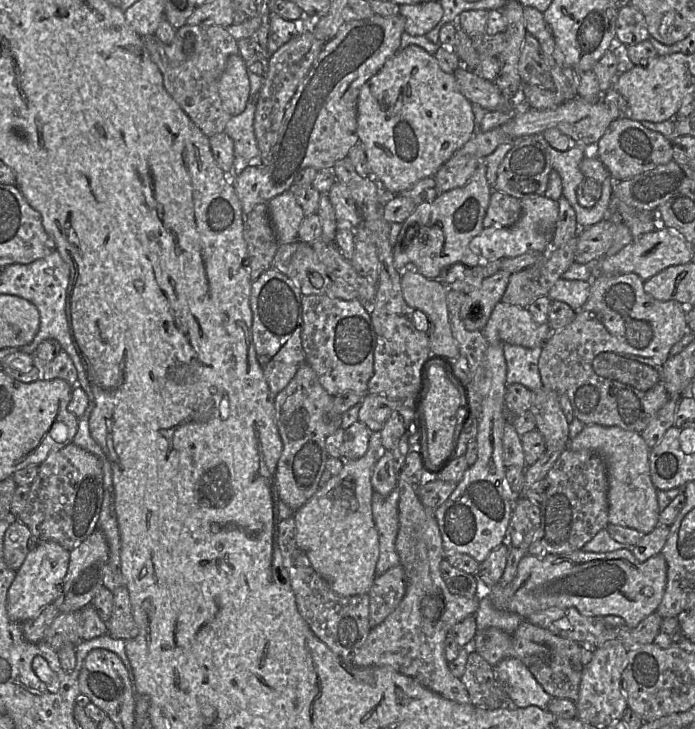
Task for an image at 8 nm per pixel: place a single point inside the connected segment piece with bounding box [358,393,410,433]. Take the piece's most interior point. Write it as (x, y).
(375, 410)

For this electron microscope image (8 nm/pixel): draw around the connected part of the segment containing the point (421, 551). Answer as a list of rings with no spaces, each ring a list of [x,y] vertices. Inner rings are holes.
[[[426,509],[425,522],[417,544],[417,567],[413,571],[413,578],[407,585],[403,599],[382,623],[371,629],[365,642],[353,656],[352,663],[360,667],[389,666],[446,699],[459,704],[467,704],[470,701],[467,688],[462,680],[455,677],[449,670],[444,653],[444,643],[447,634],[455,624],[468,616],[475,615],[479,607],[479,599],[476,596],[464,597],[452,594],[447,588],[440,573],[440,563],[444,559],[444,549],[433,511],[432,509]]]

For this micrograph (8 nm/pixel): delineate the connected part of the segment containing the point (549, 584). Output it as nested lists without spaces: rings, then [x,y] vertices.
[[[580,549],[558,555],[533,556],[526,554],[518,564],[514,580],[506,585],[498,583],[490,588],[489,598],[497,609],[516,613],[523,618],[551,607],[574,607],[586,616],[620,616],[625,620],[626,626],[634,628],[644,618],[656,612],[663,598],[666,583],[667,563],[661,553],[650,557],[645,562],[639,562],[632,552],[626,549],[605,553],[585,552]]]

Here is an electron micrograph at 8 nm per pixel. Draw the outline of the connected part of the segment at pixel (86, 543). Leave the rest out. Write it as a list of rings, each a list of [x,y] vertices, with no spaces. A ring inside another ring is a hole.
[[[97,527],[89,537],[70,551],[69,565],[64,577],[62,593],[52,603],[60,613],[81,610],[91,605],[96,593],[104,587],[103,576],[108,560],[108,543],[103,532]]]

